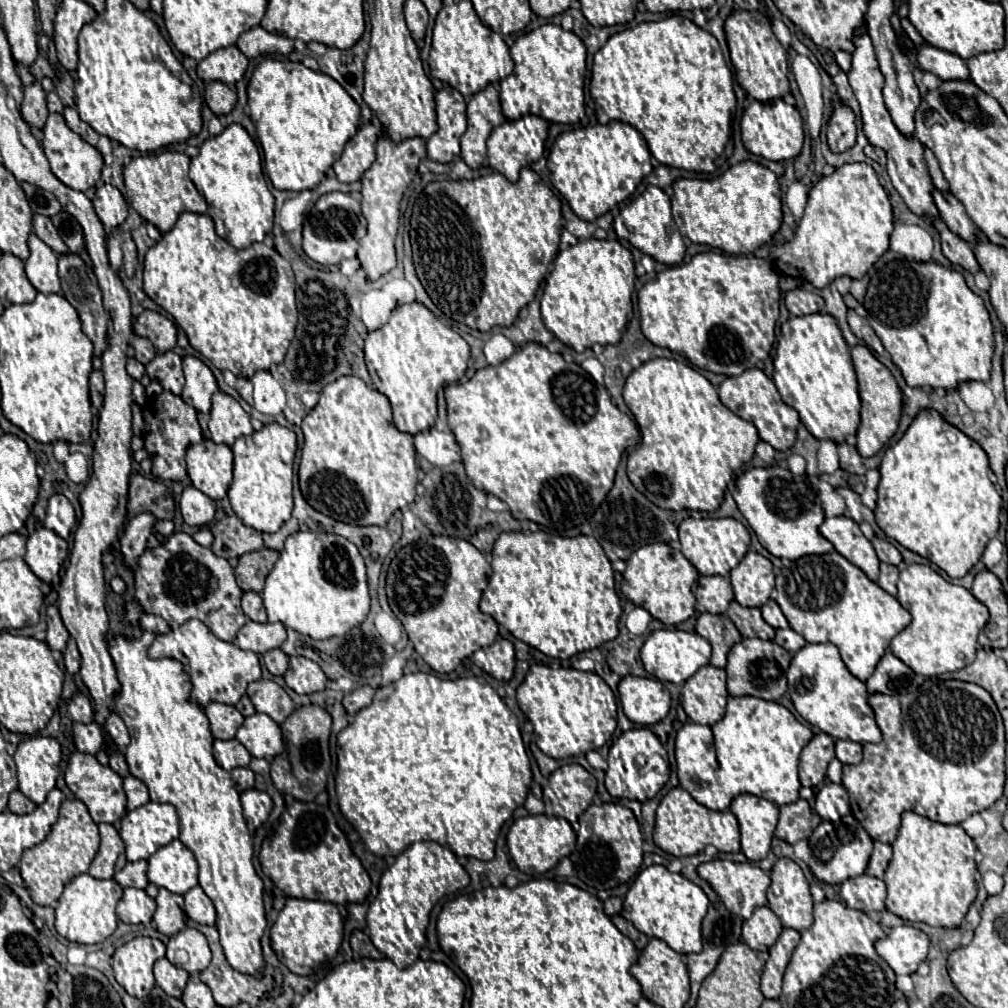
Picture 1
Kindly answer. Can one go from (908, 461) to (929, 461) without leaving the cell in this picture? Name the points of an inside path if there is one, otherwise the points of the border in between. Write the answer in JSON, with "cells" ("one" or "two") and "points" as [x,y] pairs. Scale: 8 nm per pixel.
{"cells":"one","points":[[919,464]]}

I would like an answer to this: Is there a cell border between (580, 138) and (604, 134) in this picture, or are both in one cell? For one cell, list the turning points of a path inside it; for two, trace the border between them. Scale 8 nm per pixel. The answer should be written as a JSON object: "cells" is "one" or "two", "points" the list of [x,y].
{"cells":"one","points":[[592,145]]}

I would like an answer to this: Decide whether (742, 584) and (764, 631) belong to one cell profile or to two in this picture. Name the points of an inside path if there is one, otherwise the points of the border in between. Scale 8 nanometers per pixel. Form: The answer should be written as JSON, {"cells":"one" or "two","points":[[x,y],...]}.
{"cells":"two","points":[[734,600],[737,601],[737,603],[739,603],[739,605],[742,605],[743,607],[760,608]]}

